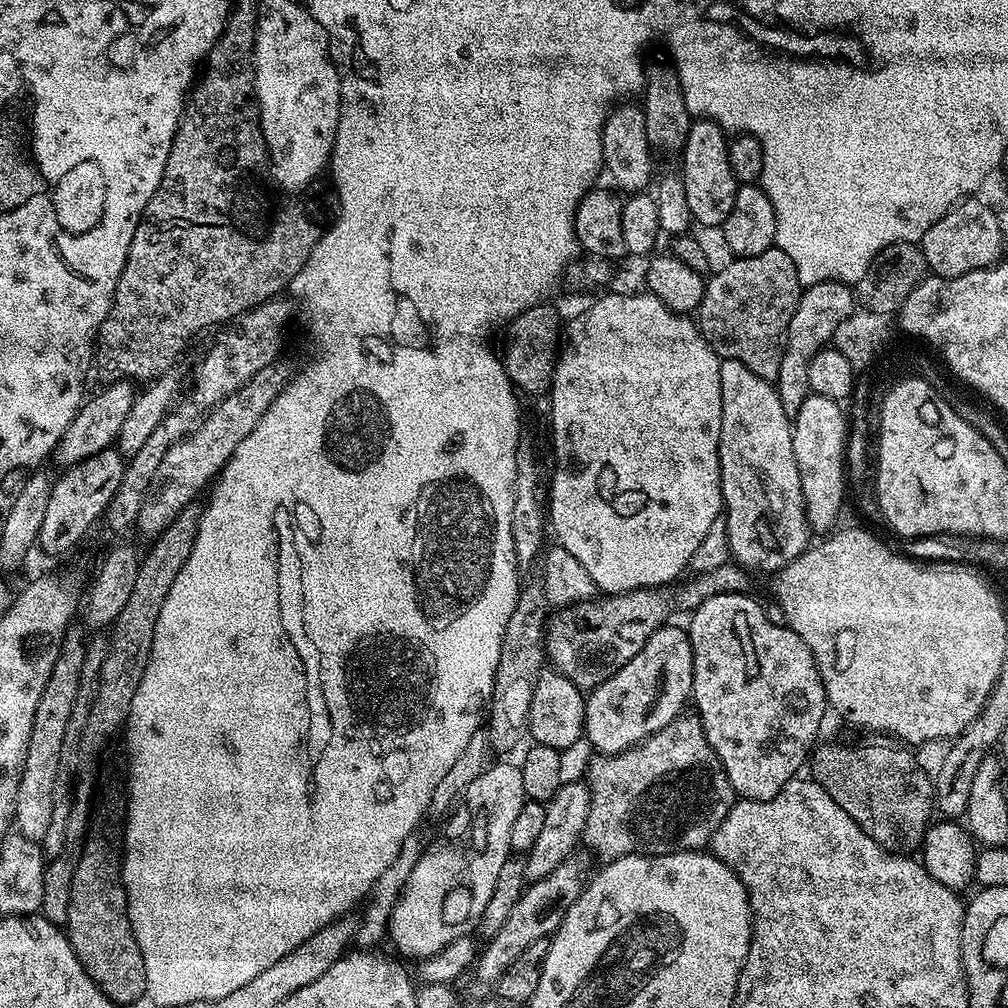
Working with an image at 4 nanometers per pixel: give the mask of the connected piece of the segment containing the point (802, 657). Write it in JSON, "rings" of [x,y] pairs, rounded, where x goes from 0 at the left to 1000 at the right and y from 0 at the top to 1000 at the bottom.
{"rings":[[[738,587],[708,589],[704,593],[697,595],[690,603],[686,604],[687,616],[681,619],[681,626],[687,642],[686,693],[688,698],[690,694],[689,709],[694,711],[694,719],[698,722],[700,732],[704,736],[708,748],[712,748],[712,752],[720,764],[720,772],[724,772],[724,780],[730,786],[731,791],[736,794],[763,794],[772,789],[784,775],[791,773],[793,766],[790,765],[797,758],[799,761],[803,757],[804,747],[811,737],[810,729],[813,728],[813,721],[817,718],[817,706],[822,705],[822,700],[817,678],[813,672],[813,663],[810,659],[808,649],[804,649],[804,641],[800,641],[800,637],[796,637],[796,633],[792,633],[792,629],[788,624],[774,617],[769,619],[758,608],[757,601],[748,592],[742,590]]]}

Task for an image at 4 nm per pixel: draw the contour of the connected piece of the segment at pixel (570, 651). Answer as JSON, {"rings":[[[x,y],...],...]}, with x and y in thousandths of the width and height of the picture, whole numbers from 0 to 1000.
{"rings":[[[662,582],[657,583],[634,583],[628,587],[613,587],[610,589],[595,589],[586,595],[579,595],[575,599],[568,599],[565,603],[557,603],[547,612],[546,618],[542,624],[542,651],[546,656],[547,662],[558,668],[562,673],[565,673],[567,677],[573,680],[577,685],[586,685],[592,683],[597,677],[601,677],[601,673],[605,673],[605,669],[613,669],[613,665],[617,661],[621,661],[621,657],[625,657],[625,653],[629,653],[629,649],[633,649],[633,645],[637,645],[637,641],[641,641],[641,637],[645,637],[645,633],[653,624],[660,622],[664,618],[663,606],[667,603],[671,591]]]}

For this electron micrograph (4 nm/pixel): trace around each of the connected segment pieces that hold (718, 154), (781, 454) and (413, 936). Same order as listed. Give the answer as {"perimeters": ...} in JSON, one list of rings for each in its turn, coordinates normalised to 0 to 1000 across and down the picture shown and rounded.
{"perimeters":[[[[694,117],[688,122],[679,142],[677,178],[681,185],[681,201],[685,204],[688,219],[698,226],[713,227],[728,204],[732,181],[728,177],[728,169],[724,169],[722,141],[723,136],[713,123]]],[[[714,358],[714,382],[716,427],[712,435],[712,454],[714,485],[718,495],[716,511],[722,526],[725,555],[743,568],[769,569],[784,558],[788,558],[804,542],[796,474],[792,474],[792,458],[788,454],[787,418],[780,411],[780,407],[776,407],[776,395],[772,395],[769,380],[752,375],[752,371],[736,363],[736,359]]],[[[512,756],[489,757],[456,788],[446,809],[439,814],[437,830],[422,840],[395,895],[389,900],[385,929],[387,937],[389,933],[390,938],[398,944],[398,949],[410,948],[413,954],[425,952],[446,938],[446,935],[465,928],[475,918],[482,895],[486,895],[486,887],[490,887],[490,875],[494,875],[494,867],[506,851],[506,822],[510,820],[510,812],[514,812],[514,804],[518,804],[521,793],[518,764]]]]}

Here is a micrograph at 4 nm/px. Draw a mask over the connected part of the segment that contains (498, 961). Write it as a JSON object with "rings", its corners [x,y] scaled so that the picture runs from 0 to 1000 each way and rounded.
{"rings":[[[578,844],[568,845],[558,855],[558,859],[554,859],[554,863],[546,863],[546,867],[542,867],[542,871],[527,874],[521,880],[514,895],[510,895],[510,903],[506,903],[506,908],[498,918],[498,923],[491,925],[481,936],[484,938],[481,940],[479,938],[478,943],[475,945],[470,957],[470,965],[472,964],[473,970],[478,975],[490,978],[498,970],[498,966],[502,966],[502,962],[506,962],[506,957],[514,951],[514,946],[518,946],[518,942],[524,941],[530,935],[547,930],[548,926],[552,924],[558,915],[560,904],[563,902],[563,898],[574,891],[584,872],[584,846]]]}

